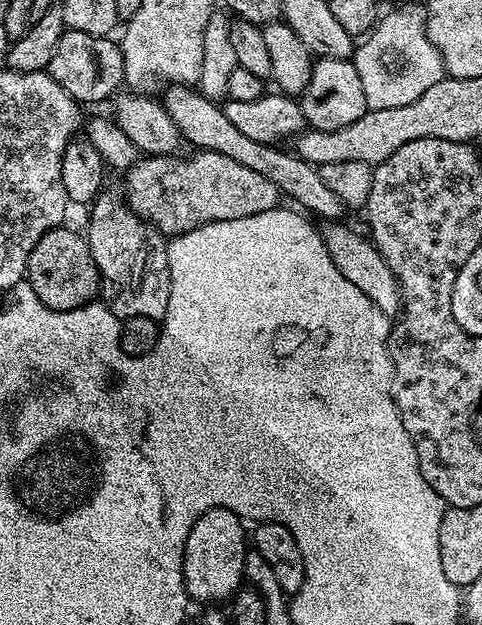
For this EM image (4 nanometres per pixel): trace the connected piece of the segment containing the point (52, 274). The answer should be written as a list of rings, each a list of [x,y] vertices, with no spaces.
[[[62,225],[45,232],[45,236],[41,236],[41,240],[37,240],[33,252],[29,252],[25,282],[26,285],[31,285],[32,292],[43,301],[40,303],[48,310],[72,310],[88,306],[90,302],[96,301],[101,294],[99,269],[93,260],[93,252],[89,248],[86,237],[80,231],[78,234],[75,230],[67,229],[66,225]]]

